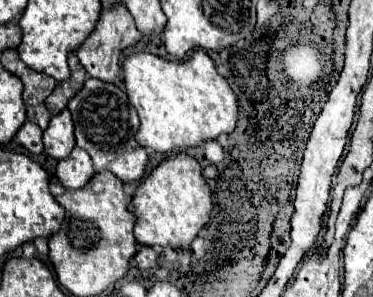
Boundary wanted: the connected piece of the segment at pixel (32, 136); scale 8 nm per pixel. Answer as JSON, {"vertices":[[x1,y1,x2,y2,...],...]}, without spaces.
{"vertices":[[26,121,22,127,20,127,20,131,18,131,18,141,30,151,30,153,34,153,34,155,38,155,38,153,42,153,44,151,44,143,42,143,42,129,40,127,36,127,36,123,32,123,32,121]]}

